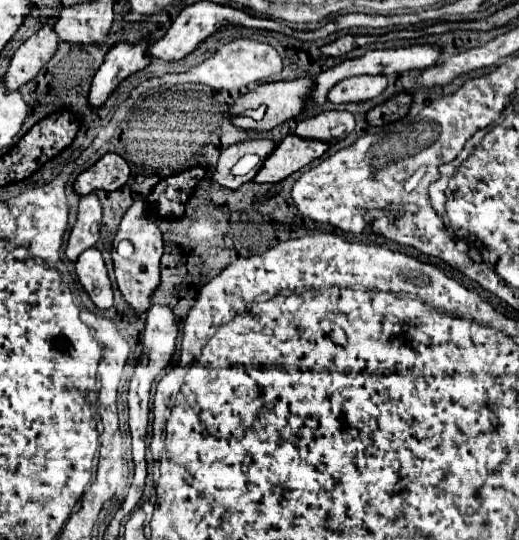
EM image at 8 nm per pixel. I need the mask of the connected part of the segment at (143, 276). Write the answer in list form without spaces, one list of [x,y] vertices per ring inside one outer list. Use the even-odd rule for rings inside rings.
[[[138,199],[132,203],[132,207],[124,213],[118,233],[114,237],[114,249],[112,249],[112,259],[114,259],[114,271],[116,271],[116,283],[118,289],[122,291],[124,299],[136,309],[136,313],[144,313],[150,307],[150,293],[158,287],[160,283],[160,257],[162,257],[162,233],[158,227],[158,219],[148,205],[146,199]],[[120,239],[130,239],[134,243],[134,255],[130,259],[124,259],[118,255],[116,247]]]

